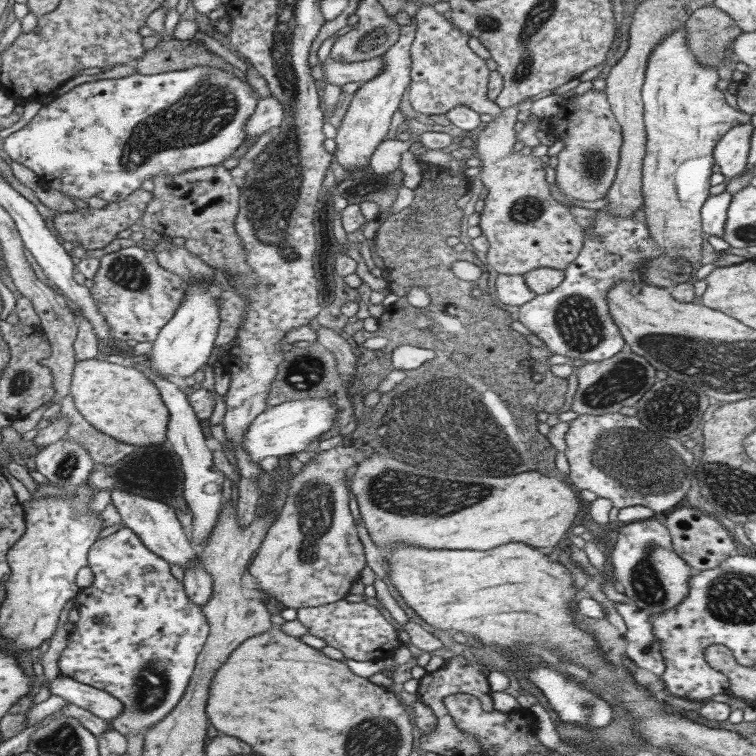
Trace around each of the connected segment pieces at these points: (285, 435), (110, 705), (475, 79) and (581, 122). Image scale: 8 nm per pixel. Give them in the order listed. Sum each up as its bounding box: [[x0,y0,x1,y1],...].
[[242,397,338,464],[48,675,124,721],[408,4,504,117],[547,79,623,201]]

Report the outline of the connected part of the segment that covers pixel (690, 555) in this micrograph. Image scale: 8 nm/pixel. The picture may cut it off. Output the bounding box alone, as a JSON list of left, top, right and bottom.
[666,508,738,572]

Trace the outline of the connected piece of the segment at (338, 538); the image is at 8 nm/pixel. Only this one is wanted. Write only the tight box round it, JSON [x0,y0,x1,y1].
[249,446,366,608]

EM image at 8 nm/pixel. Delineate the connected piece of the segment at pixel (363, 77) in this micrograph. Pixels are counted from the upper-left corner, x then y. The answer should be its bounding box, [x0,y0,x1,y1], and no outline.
[322,55,385,87]

